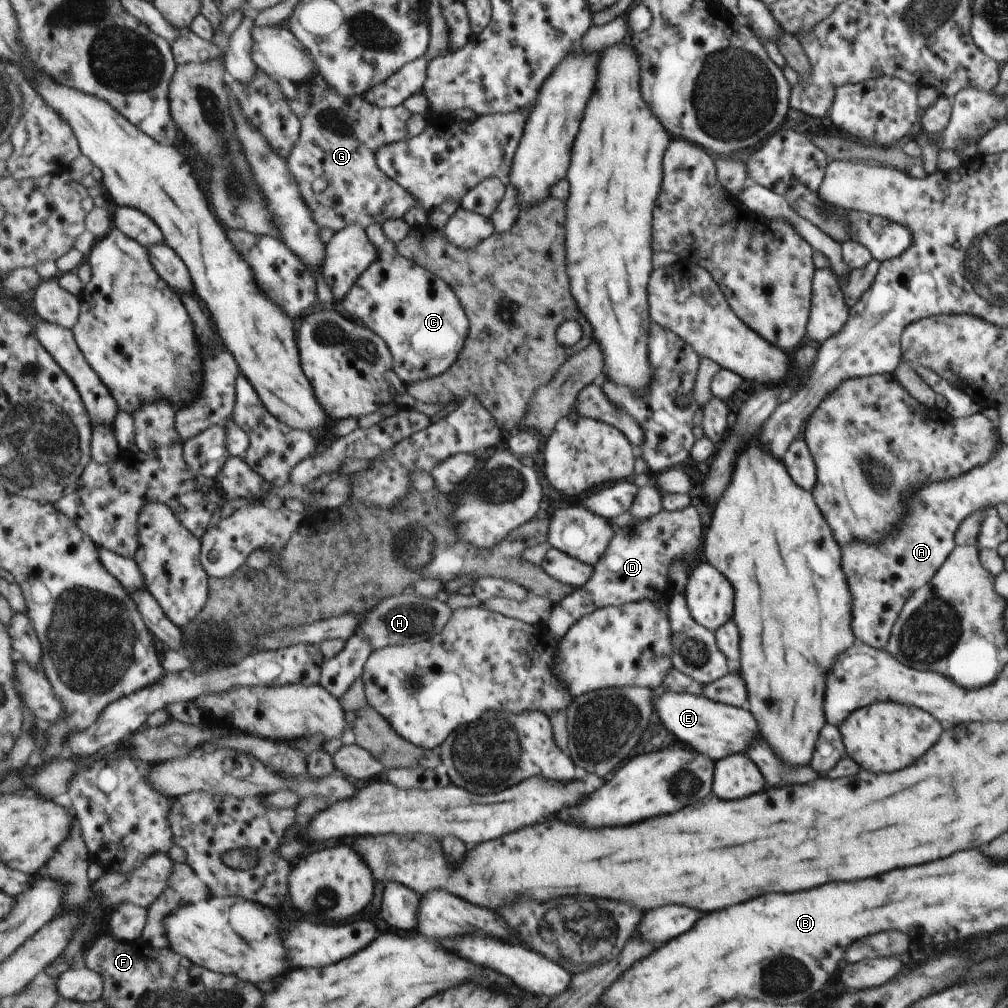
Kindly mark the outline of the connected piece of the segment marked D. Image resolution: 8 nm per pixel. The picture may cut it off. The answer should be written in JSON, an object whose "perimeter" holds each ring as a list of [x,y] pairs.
{"perimeter":[[[687,506],[681,510],[659,510],[652,518],[635,518],[633,514],[623,512],[607,519],[607,522],[613,536],[599,563],[594,566],[593,576],[585,586],[577,588],[553,608],[548,626],[559,642],[566,637],[575,622],[579,622],[587,614],[594,614],[599,608],[627,605],[642,600],[667,605],[675,593],[673,582],[669,580],[669,566],[675,560],[691,559],[691,552],[697,548],[701,536],[699,516],[693,508]]]}

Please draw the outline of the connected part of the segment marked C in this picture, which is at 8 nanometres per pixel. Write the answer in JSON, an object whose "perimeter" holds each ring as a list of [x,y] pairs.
{"perimeter":[[[367,226],[377,260],[359,276],[342,306],[351,319],[381,336],[393,354],[395,374],[407,385],[439,377],[457,362],[469,336],[467,314],[451,290],[427,267],[419,266],[397,252],[395,242],[385,236],[383,226]]]}

